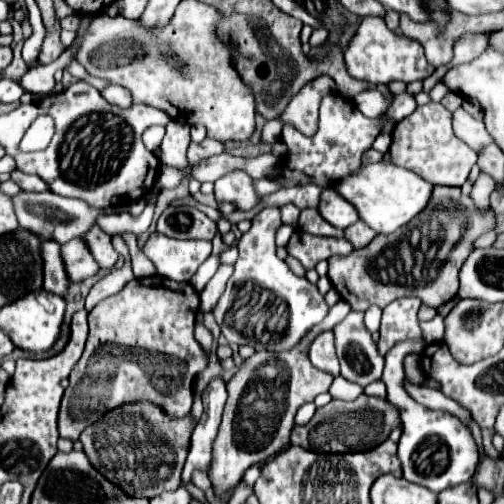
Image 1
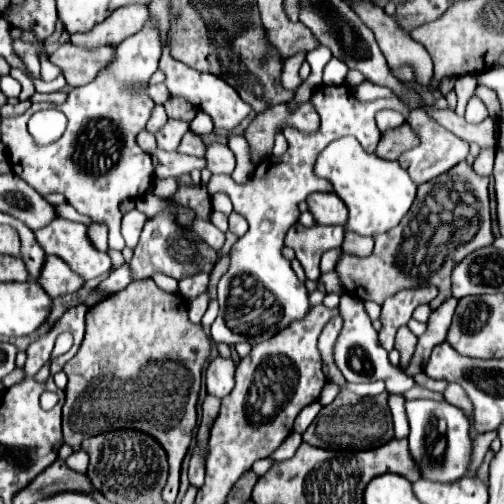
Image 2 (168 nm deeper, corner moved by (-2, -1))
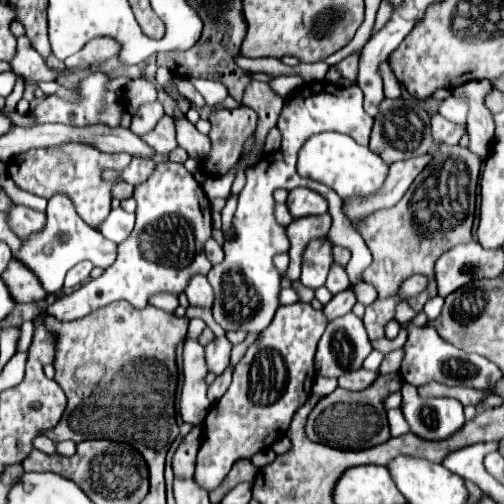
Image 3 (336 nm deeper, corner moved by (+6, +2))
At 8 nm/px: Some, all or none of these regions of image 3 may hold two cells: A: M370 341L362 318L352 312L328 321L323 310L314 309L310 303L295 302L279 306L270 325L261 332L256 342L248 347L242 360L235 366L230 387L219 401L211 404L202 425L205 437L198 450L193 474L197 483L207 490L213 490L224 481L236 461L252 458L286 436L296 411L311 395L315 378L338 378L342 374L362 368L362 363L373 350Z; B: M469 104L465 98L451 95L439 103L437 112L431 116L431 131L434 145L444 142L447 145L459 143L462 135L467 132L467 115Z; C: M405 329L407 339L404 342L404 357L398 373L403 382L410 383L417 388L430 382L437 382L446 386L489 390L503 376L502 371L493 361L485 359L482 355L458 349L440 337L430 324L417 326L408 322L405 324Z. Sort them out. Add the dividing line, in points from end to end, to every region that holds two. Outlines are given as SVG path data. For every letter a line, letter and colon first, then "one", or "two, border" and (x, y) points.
A: two, border (329, 321), (319, 338), (314, 353), (314, 371), (317, 375)
B: two, border (436, 112), (456, 123), (465, 125)
C: one

